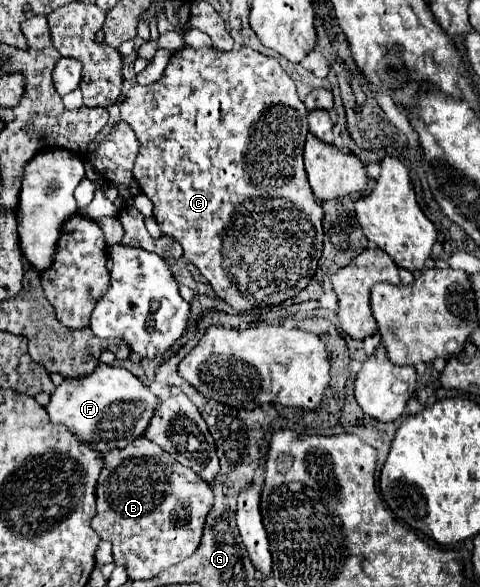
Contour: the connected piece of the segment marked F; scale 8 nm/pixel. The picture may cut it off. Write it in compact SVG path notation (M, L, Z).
M110 365L96 367L94 373L86 375L84 379L66 379L60 387L56 387L56 391L52 393L50 405L46 407L52 423L66 425L82 443L92 445L100 453L126 447L134 439L142 437L144 431L148 429L150 419L156 409L158 409L158 397L138 377L134 377L124 367L110 367Z

